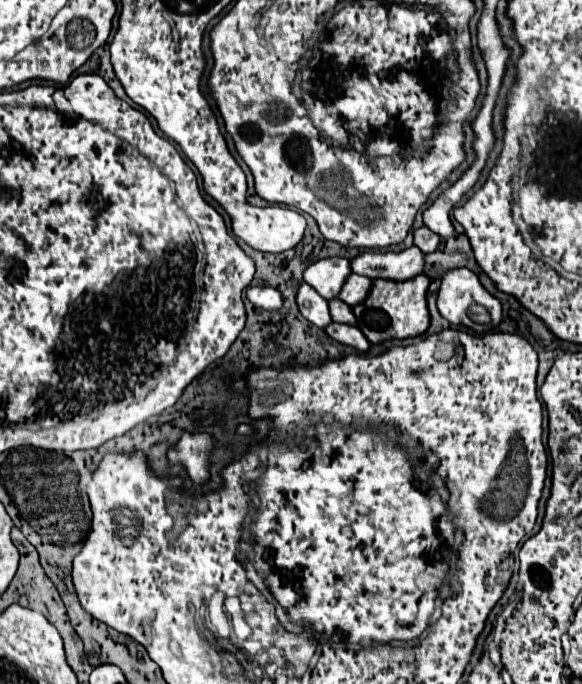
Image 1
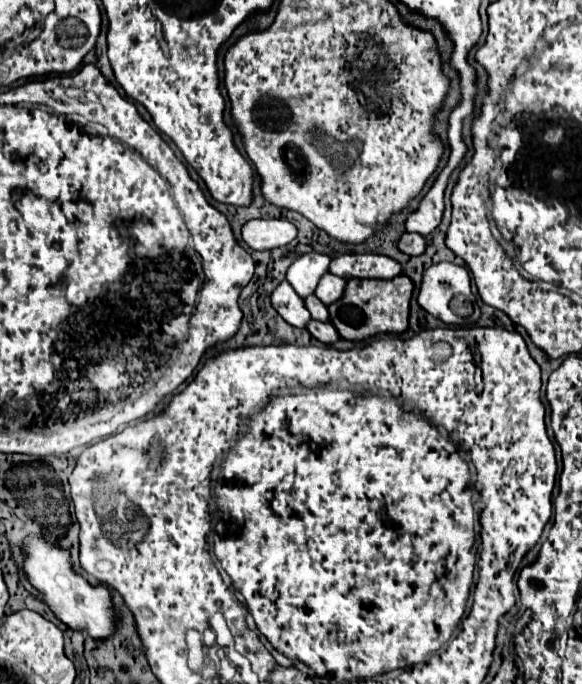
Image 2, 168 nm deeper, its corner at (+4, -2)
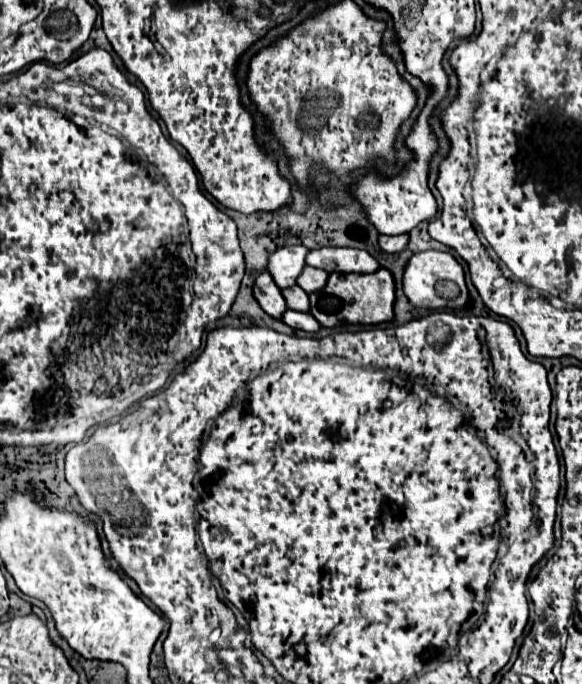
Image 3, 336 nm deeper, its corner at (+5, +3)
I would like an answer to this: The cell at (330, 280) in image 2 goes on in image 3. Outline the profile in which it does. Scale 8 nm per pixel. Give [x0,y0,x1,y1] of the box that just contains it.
[297,267,329,293]

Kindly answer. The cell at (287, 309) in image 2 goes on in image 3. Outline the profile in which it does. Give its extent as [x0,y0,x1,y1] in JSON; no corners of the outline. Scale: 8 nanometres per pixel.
[253,271,287,319]

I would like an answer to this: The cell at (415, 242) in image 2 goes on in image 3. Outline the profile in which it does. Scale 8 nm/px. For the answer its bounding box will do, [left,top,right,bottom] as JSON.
[379,235,409,253]

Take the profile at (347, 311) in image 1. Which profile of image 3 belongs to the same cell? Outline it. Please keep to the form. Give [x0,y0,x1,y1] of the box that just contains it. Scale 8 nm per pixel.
[281,285,309,313]

